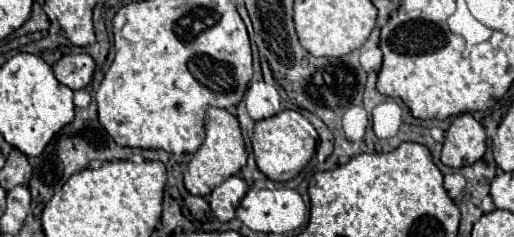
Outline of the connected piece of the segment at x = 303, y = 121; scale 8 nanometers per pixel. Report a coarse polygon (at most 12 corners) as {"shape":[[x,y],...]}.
{"shape":[[292,109],[258,121],[258,169],[290,181],[314,157],[318,133]]}

